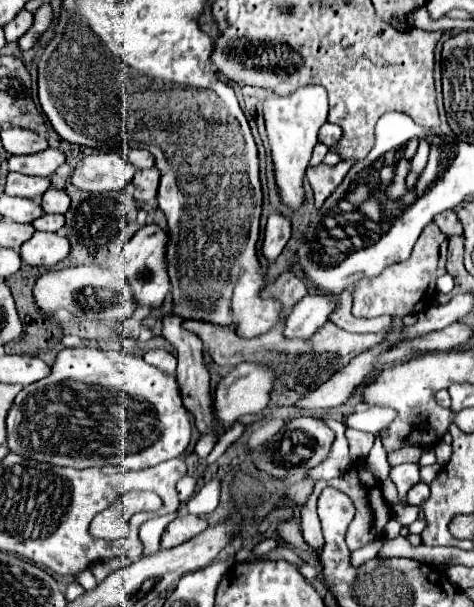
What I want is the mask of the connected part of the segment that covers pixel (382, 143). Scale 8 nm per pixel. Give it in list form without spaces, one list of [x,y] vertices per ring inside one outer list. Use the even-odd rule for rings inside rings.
[[[392,111],[380,117],[378,125],[376,125],[376,145],[370,151],[370,155],[363,160],[355,163],[341,185],[330,195],[324,204],[329,201],[340,201],[345,198],[349,191],[350,183],[354,182],[359,172],[363,172],[365,168],[370,167],[376,159],[381,159],[384,153],[394,151],[404,147],[410,139],[422,139],[428,137],[428,129],[424,129],[422,125],[418,125],[410,115],[400,113],[400,111]]]

